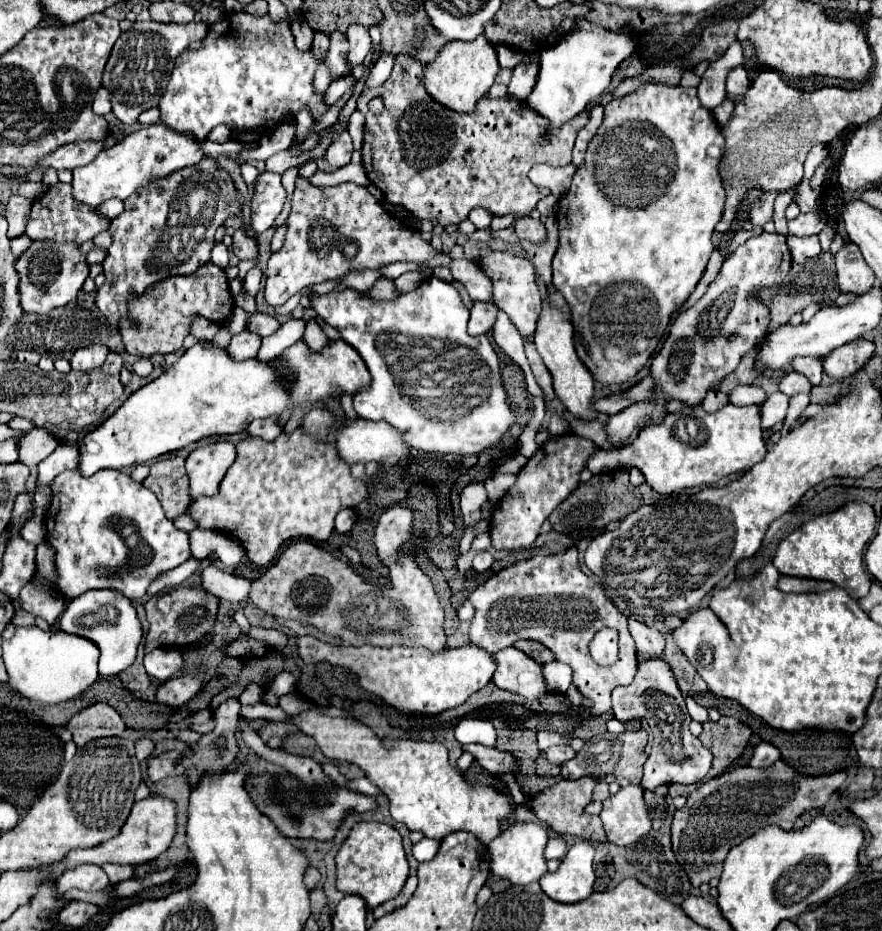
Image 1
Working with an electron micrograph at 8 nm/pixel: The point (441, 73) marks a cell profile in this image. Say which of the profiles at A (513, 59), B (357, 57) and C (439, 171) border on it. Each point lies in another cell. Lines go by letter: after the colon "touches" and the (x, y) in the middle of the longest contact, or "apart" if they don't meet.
A: touches (497, 56)
B: apart
C: touches (440, 102)

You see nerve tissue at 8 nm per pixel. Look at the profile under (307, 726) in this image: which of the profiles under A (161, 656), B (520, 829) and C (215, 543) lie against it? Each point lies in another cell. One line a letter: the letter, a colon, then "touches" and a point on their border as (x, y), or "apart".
A: apart
B: touches (494, 838)
C: apart

